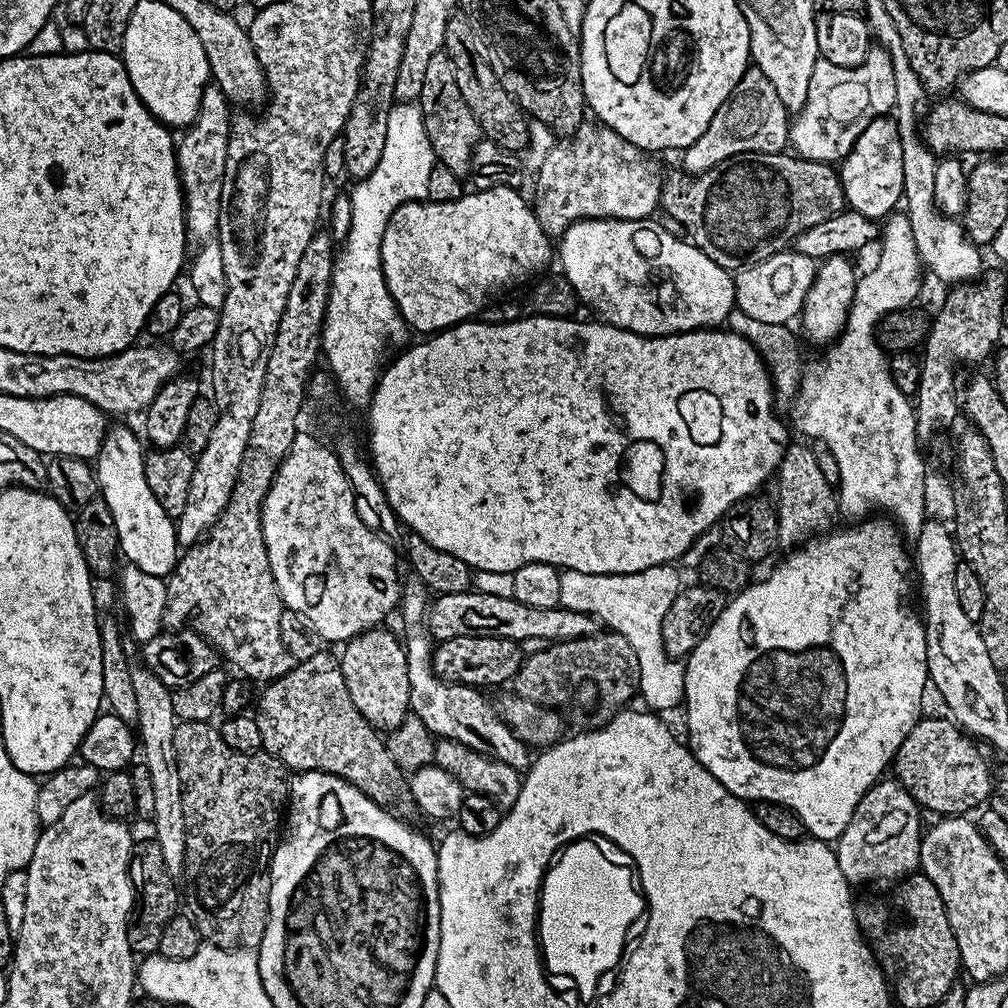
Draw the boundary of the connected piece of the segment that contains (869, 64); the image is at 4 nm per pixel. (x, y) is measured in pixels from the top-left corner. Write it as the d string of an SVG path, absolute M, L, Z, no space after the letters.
M883 46L869 47L863 62L853 68L834 66L834 62L821 58L814 62L814 74L810 74L810 94L806 94L806 106L800 112L795 113L791 121L791 147L801 160L840 162L850 154L855 140L866 126L879 116L889 115L895 107L894 66L890 62L890 54Z

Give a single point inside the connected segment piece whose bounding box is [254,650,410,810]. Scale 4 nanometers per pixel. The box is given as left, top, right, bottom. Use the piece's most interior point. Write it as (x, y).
(308, 720)

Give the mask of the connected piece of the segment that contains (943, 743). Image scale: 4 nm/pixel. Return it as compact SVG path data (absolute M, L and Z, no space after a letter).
M932 716L917 720L916 725L906 734L902 746L898 746L896 756L892 759L890 765L894 773L894 779L908 793L916 799L921 809L936 813L939 817L967 815L970 810L979 809L990 797L994 778L992 769L990 770L988 762L981 750L974 744L973 739L964 732L956 722L949 717L938 718Z

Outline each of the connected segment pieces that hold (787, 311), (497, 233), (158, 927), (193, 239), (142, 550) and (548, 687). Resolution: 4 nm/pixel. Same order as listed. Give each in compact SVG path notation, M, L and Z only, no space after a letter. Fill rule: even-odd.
M785 250L735 273L736 308L761 322L787 325L804 310L806 294L816 281L817 261L794 250Z
M482 188L469 191L454 202L413 202L394 210L382 234L380 265L400 317L409 329L435 334L454 328L471 321L475 317L472 315L476 311L477 315L503 288L541 275L548 259L553 259L554 244L542 230L533 205L520 195L515 188Z
M148 838L132 845L132 861L128 864L128 877L133 885L138 888L138 903L134 908L134 919L128 926L128 941L133 953L152 954L159 949L162 942L162 930L170 918L178 915L179 904L182 904L182 896L176 893L177 881L166 868L162 850L159 848L155 839ZM140 884L144 884L140 888Z
M215 86L205 88L195 124L176 144L176 169L180 171L180 188L184 191L184 235L189 245L207 243L217 235L220 227L226 146L230 142L233 115L233 105L223 90Z
M109 427L94 461L96 483L99 495L106 506L110 506L110 514L114 514L114 526L118 530L119 551L123 559L138 566L138 570L167 578L178 559L176 526L173 517L168 516L162 506L158 506L158 498L154 498L150 486L146 486L146 448L141 437L137 436L128 428Z
M597 630L591 636L558 640L537 648L533 656L525 655L518 674L510 681L511 687L516 687L515 695L545 708L572 708L572 716L580 726L601 727L625 707L636 687L641 687L638 654L617 632Z

